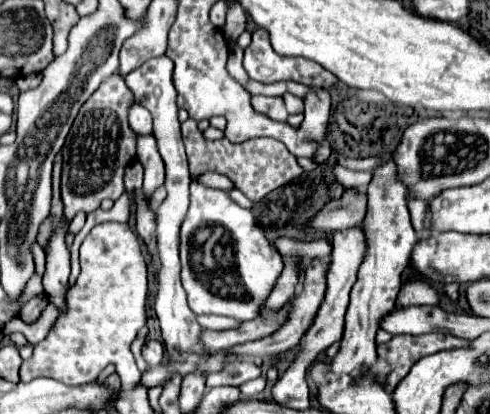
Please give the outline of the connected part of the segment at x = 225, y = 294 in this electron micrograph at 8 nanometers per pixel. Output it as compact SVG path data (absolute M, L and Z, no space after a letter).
M202 183L190 185L190 209L180 231L180 259L182 259L182 285L188 293L188 305L196 315L226 315L238 321L254 319L272 291L280 271L282 255L264 237L252 211L242 209L228 197L226 191L210 189Z

